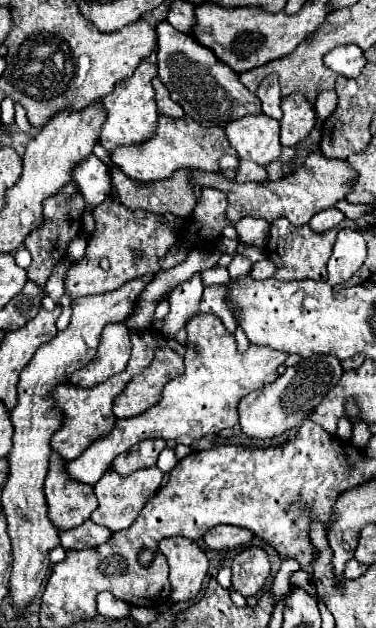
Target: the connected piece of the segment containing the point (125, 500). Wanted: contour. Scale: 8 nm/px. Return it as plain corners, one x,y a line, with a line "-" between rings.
157,467
151,469
139,469
127,477
121,477
117,473
113,473
113,469
109,469
97,483
95,483
95,495
99,499
99,507
91,513
91,521
97,525
103,525
107,529
115,531
123,531
127,527
133,525
133,521
137,519
139,511
143,509
143,505
157,493
159,485
161,485
163,473

